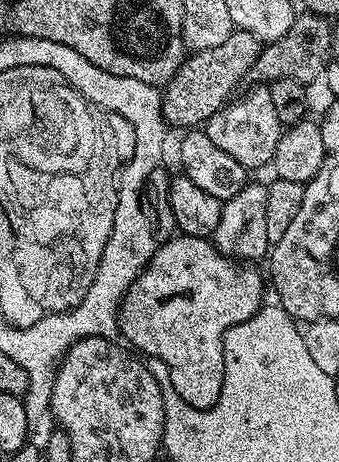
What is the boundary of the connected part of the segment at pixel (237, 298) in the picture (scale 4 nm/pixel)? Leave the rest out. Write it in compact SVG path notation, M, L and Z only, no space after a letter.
M177 234L157 246L152 260L144 266L144 272L128 286L120 303L118 331L121 336L124 334L123 342L141 356L164 361L169 366L174 389L183 401L196 409L208 410L218 401L220 375L224 372L226 336L233 329L239 328L236 327L239 323L247 324L257 318L259 311L256 310L264 299L266 279L252 267L255 266L227 259L211 238Z

